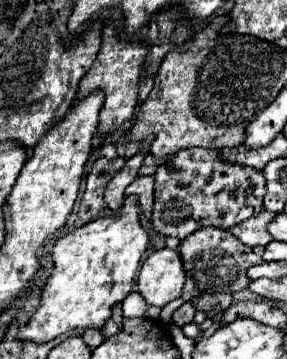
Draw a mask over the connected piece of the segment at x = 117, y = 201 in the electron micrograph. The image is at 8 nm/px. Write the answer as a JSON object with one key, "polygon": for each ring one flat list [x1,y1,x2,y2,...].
{"polygon":[[142,147,134,157,130,157,126,161,126,165,110,179,110,183,106,185,106,191,104,191,104,203,108,209,116,211,122,207,124,203,124,189,138,177,138,169,142,165,142,159,144,159,144,153,148,149]]}

